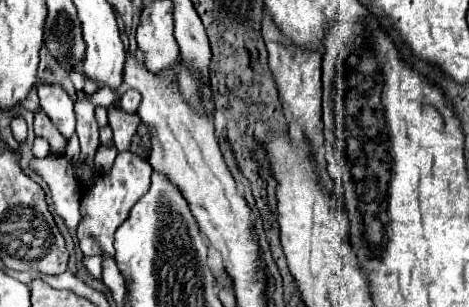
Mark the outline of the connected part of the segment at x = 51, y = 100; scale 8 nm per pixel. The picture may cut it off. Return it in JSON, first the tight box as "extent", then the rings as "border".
{"extent":[36,83,76,137],"border":[[[40,83],[36,87],[40,107],[46,111],[46,115],[52,119],[52,123],[58,127],[58,131],[64,137],[70,137],[76,127],[74,117],[74,101],[68,97],[68,93],[58,85],[46,85]]]}

